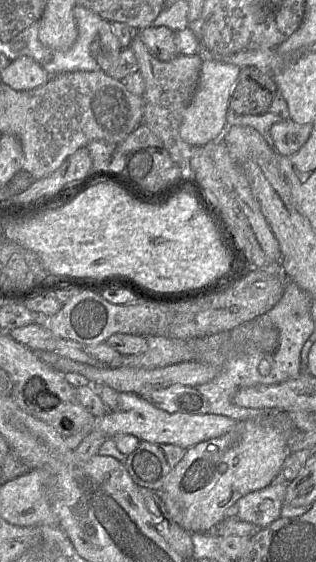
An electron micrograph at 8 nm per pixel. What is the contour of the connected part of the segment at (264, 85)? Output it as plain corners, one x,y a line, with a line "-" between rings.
257,67
241,68
231,91
229,108
239,115
262,115
269,112
277,90
273,77

